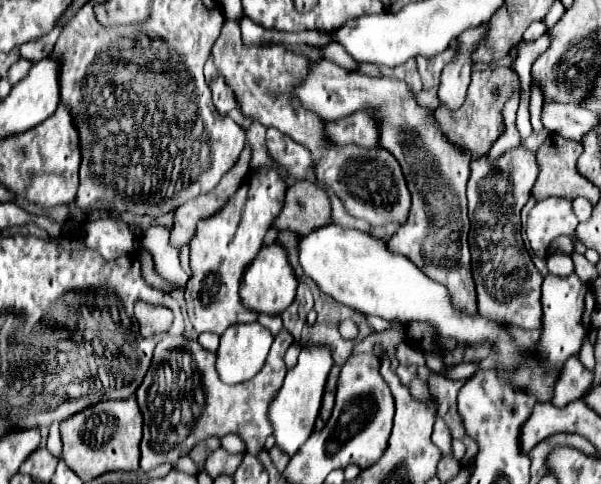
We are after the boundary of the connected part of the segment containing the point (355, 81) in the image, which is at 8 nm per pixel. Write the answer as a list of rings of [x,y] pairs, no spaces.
[[[311,61],[307,75],[293,87],[293,95],[301,101],[301,105],[309,111],[319,113],[327,121],[337,121],[341,117],[347,117],[349,113],[355,113],[357,109],[363,109],[363,105],[373,105],[377,113],[381,113],[381,147],[391,151],[393,157],[397,157],[403,175],[407,179],[407,187],[413,197],[411,213],[403,225],[399,225],[399,231],[391,237],[387,243],[389,251],[395,255],[405,255],[409,261],[413,261],[427,277],[441,283],[451,297],[451,303],[461,309],[463,313],[477,313],[477,291],[475,281],[471,275],[471,259],[469,259],[469,217],[467,217],[467,197],[465,197],[465,185],[469,179],[469,153],[449,145],[447,137],[437,129],[437,123],[429,119],[431,109],[421,107],[411,89],[393,77],[367,77],[357,71],[347,71],[331,61]]]

